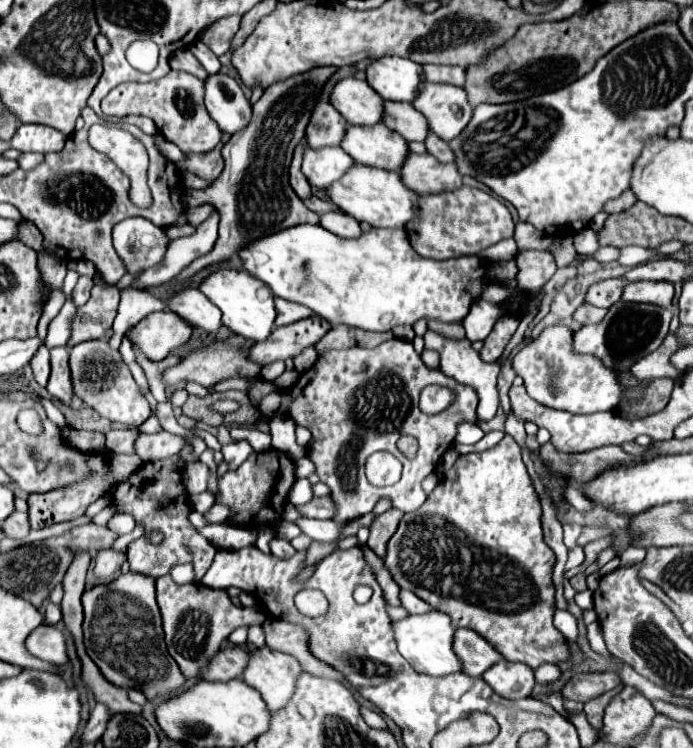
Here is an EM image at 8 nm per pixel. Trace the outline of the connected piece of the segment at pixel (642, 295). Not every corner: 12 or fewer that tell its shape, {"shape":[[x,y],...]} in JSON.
{"shape":[[633,281],[623,289],[625,301],[669,307],[673,285],[667,281]]}

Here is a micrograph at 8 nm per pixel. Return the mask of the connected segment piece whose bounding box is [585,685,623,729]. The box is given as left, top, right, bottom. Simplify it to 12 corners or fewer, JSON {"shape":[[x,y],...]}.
{"shape":[[623,687],[603,693],[593,701],[585,703],[585,713],[595,729],[603,725],[603,713],[609,701]]}

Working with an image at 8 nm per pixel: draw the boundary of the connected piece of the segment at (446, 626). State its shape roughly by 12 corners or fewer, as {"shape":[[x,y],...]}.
{"shape":[[441,611],[391,623],[399,653],[419,673],[461,671]]}

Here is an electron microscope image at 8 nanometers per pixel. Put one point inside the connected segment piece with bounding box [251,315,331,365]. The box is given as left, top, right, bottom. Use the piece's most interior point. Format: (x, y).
(289, 341)

